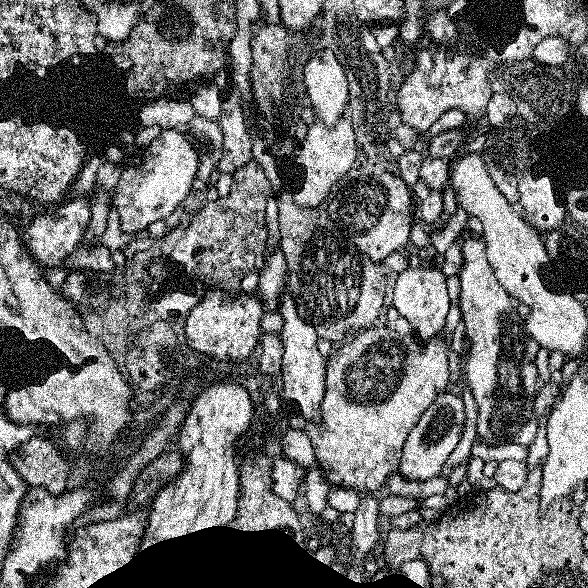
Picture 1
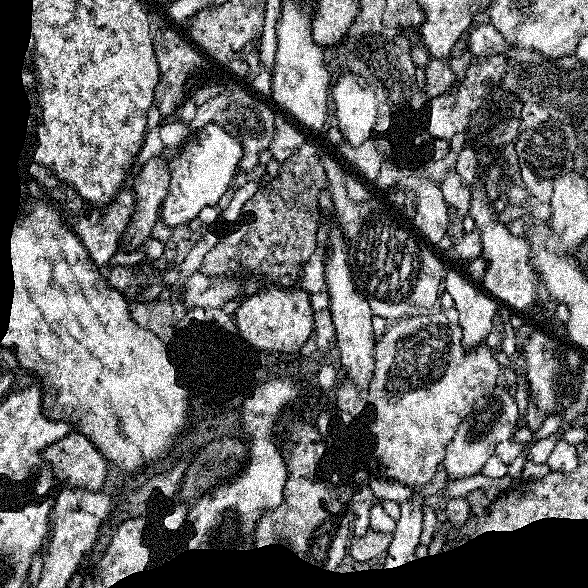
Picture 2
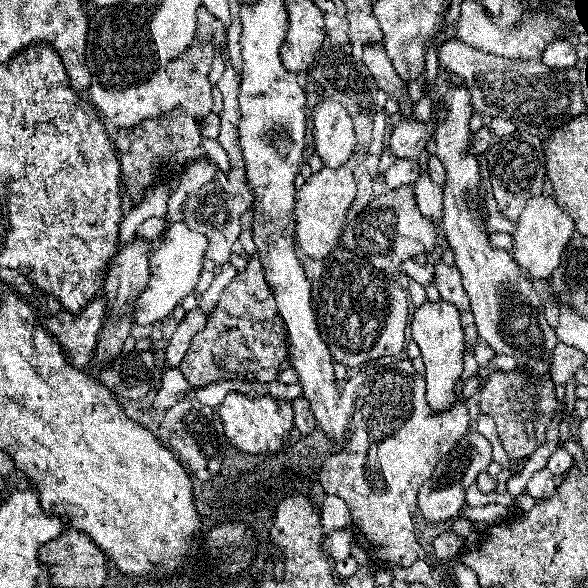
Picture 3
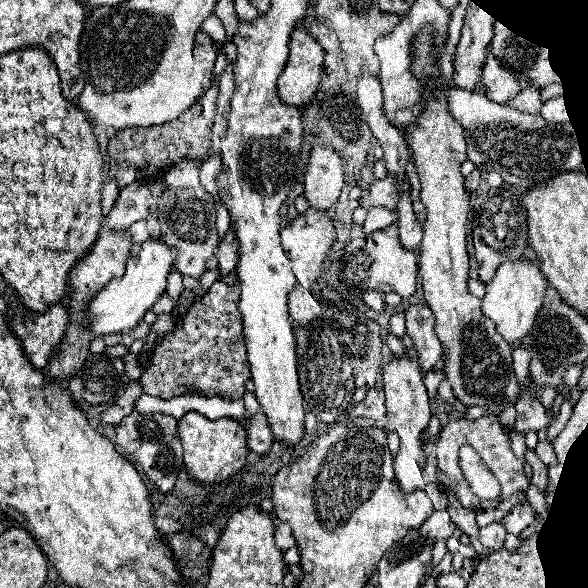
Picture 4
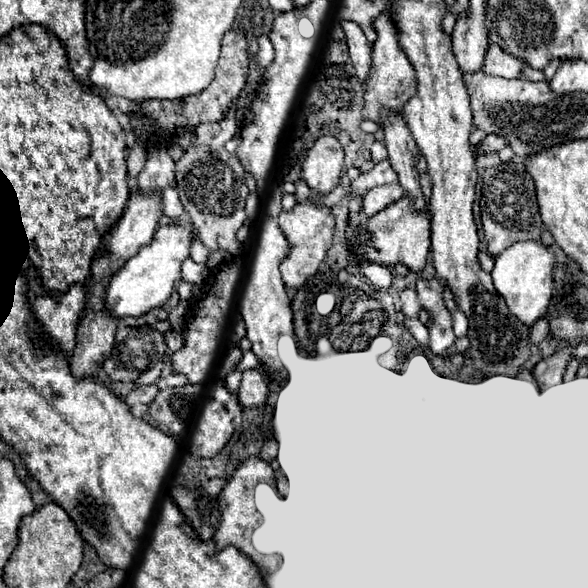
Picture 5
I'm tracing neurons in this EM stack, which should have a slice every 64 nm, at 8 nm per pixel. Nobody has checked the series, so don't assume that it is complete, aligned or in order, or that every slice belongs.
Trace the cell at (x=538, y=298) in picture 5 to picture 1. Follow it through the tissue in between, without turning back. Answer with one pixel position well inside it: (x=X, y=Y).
(x=539, y=190)

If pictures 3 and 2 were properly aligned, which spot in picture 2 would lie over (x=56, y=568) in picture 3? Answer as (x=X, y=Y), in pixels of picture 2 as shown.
(x=50, y=472)

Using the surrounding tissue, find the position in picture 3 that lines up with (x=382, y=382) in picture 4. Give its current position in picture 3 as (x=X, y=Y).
(x=415, y=340)

